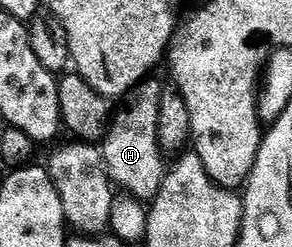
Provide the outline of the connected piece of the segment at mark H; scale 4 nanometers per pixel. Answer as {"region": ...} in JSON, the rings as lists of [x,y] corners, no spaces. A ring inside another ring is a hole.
{"region":[[[154,80],[141,81],[121,98],[119,105],[122,106],[119,109],[117,106],[113,110],[110,127],[100,142],[102,158],[111,182],[123,194],[143,203],[154,200],[154,196],[160,191],[162,180],[166,178],[168,168],[167,162],[162,162],[164,150],[157,137],[159,102],[160,95],[164,92],[164,85]]]}

